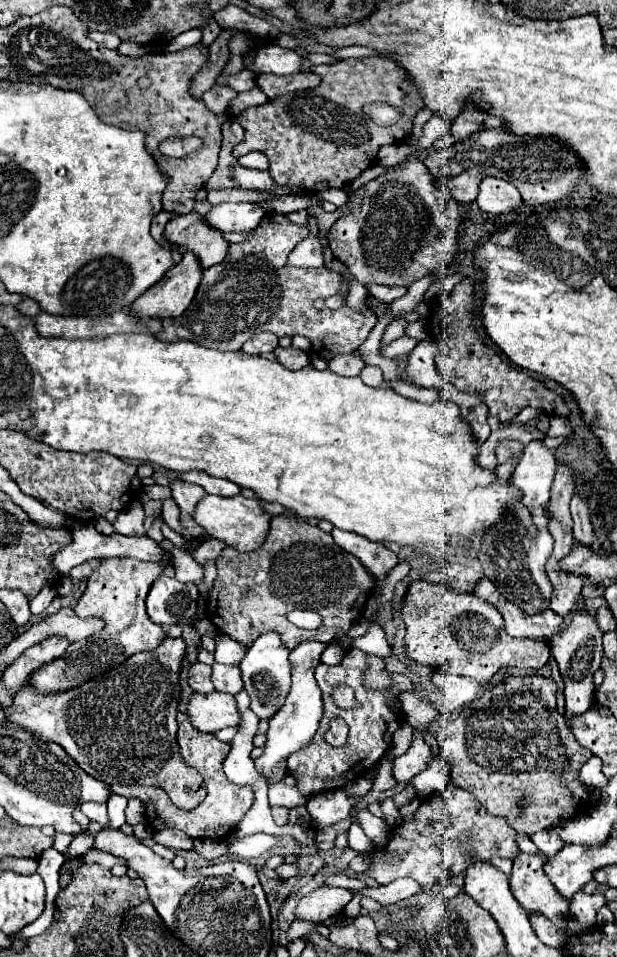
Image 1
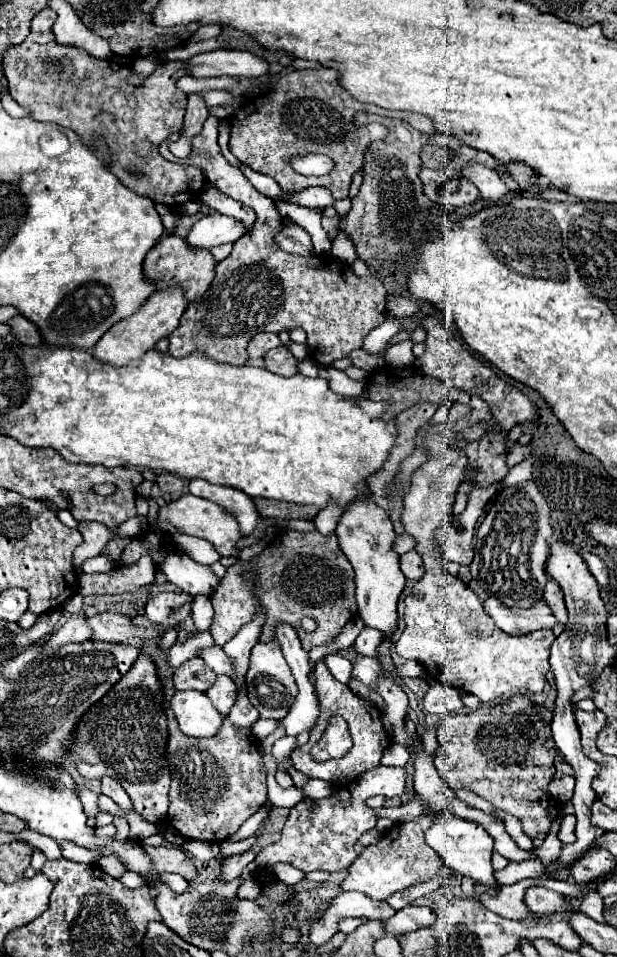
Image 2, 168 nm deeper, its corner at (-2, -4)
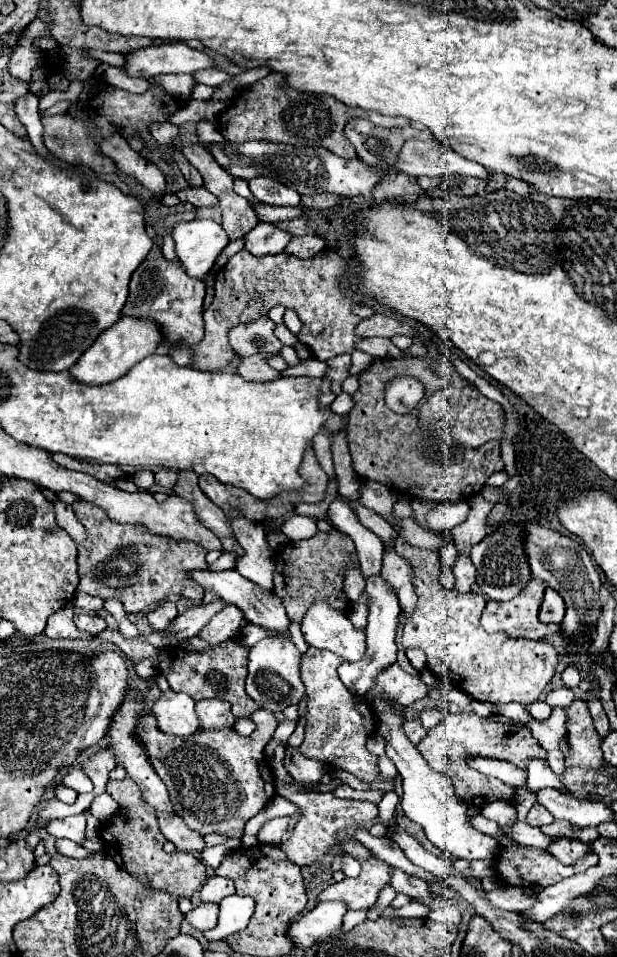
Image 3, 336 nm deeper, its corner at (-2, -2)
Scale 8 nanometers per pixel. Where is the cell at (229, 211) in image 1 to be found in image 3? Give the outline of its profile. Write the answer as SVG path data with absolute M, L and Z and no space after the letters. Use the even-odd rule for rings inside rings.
M207 219L177 223L173 227L173 239L177 259L181 261L185 271L205 283L211 279L209 271L217 255L229 243L223 227Z

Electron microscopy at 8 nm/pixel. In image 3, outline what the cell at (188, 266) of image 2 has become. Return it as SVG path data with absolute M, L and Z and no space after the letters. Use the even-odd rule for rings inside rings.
M159 257L153 261L143 261L133 273L123 315L155 321L169 345L193 347L203 339L203 299L203 281L191 279L179 261L169 263L167 259Z

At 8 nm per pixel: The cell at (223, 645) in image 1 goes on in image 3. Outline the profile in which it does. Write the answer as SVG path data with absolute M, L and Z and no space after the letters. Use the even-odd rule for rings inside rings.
M241 515L229 519L239 545L245 549L245 557L237 561L237 571L257 583L263 589L273 589L275 551L265 541L265 531L259 523L247 521Z

